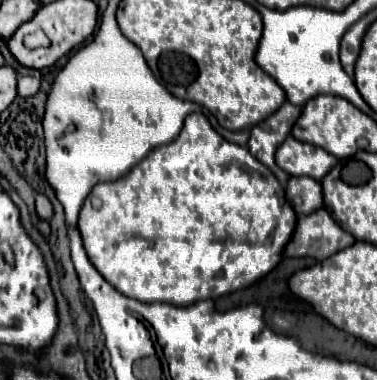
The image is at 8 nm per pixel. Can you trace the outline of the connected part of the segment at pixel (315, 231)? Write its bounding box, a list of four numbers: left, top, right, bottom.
[285,208,355,260]

